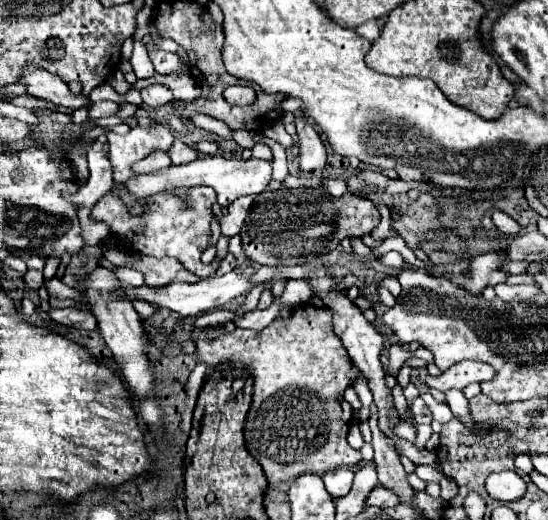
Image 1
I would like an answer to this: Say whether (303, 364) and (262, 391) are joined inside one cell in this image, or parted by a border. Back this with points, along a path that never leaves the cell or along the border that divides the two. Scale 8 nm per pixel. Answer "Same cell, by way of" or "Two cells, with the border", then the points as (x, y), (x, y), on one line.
Same cell, by way of (281, 382)

